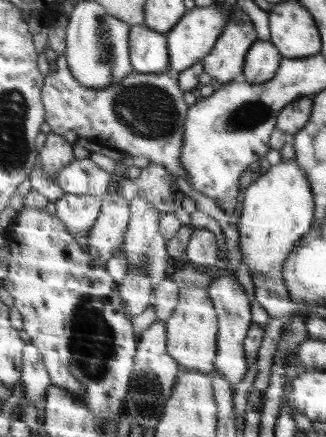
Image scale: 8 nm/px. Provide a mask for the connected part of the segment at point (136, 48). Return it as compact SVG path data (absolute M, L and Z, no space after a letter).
M145 25L131 27L131 63L136 72L166 72L171 57L166 34Z

